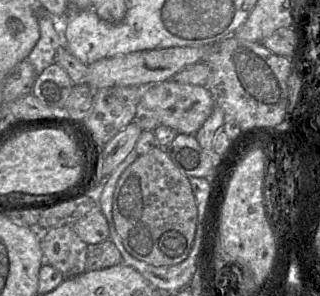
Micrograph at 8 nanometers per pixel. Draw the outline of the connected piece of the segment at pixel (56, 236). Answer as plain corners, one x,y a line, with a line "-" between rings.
72,225
54,227
40,233
44,263
59,270
65,278
86,271
88,244
80,239

